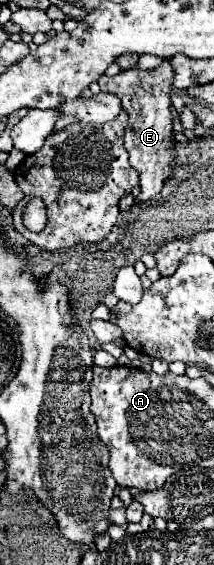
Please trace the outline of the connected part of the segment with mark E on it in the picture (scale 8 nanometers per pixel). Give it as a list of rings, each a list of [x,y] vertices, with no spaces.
[[[163,60],[159,68],[153,70],[125,70],[117,76],[101,76],[101,92],[109,92],[121,98],[123,110],[129,114],[129,126],[125,130],[125,150],[129,152],[131,166],[141,174],[141,192],[135,204],[153,200],[173,174],[175,160],[175,138],[173,138],[173,112],[171,112],[171,92],[173,92],[173,66],[171,60]]]

